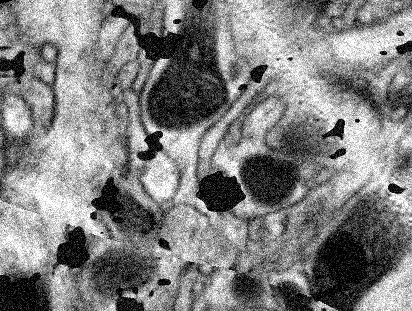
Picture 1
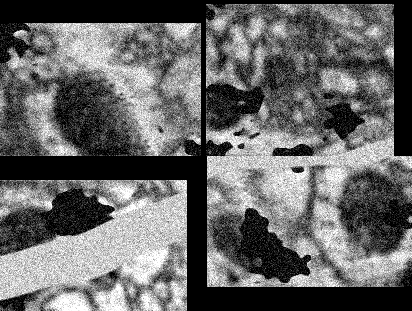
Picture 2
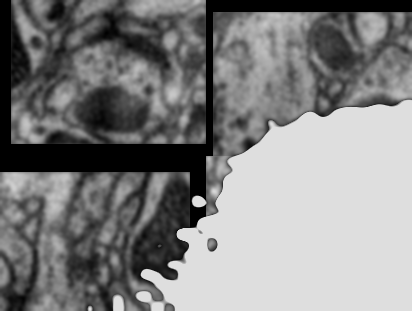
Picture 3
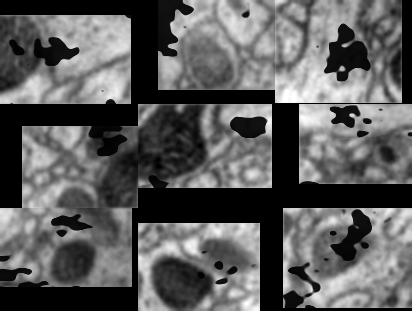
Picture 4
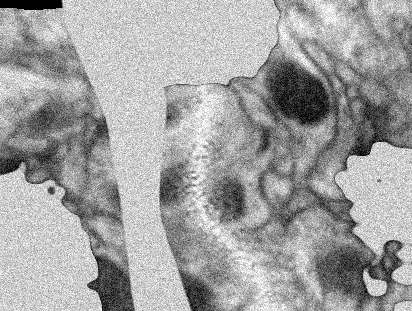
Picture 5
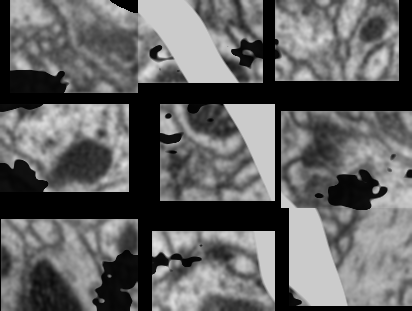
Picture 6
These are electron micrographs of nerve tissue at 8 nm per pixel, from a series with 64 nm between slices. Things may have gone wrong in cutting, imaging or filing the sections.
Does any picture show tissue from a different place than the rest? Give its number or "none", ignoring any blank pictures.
2

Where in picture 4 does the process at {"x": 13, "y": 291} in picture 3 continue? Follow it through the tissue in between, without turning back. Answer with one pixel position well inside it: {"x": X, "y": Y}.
{"x": 289, "y": 36}

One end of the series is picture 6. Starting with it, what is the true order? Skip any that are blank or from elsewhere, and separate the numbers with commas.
6, 5, 3, 1, 4

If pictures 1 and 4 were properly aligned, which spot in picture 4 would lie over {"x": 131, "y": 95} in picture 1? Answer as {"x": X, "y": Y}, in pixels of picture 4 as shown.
{"x": 378, "y": 51}

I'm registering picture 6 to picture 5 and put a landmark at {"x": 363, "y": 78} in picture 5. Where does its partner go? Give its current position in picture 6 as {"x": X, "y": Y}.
{"x": 288, "y": 56}

